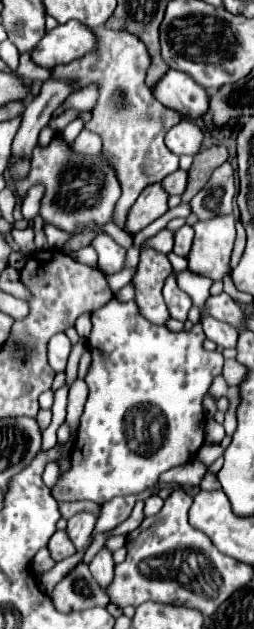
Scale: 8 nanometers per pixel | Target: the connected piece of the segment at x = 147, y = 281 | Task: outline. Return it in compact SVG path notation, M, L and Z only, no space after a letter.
M142 250L142 260L132 280L136 284L134 300L138 302L138 308L144 314L144 318L148 318L154 324L166 324L170 320L170 314L162 298L164 278L170 274L172 266L166 254L160 254L156 250Z

